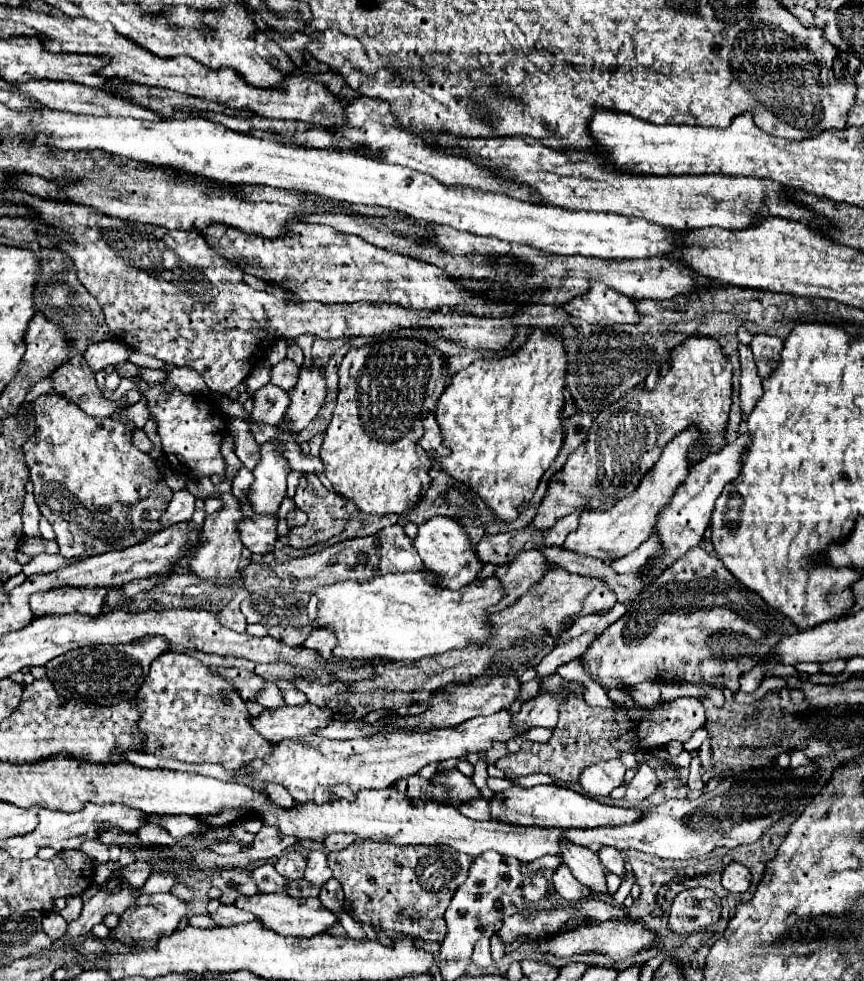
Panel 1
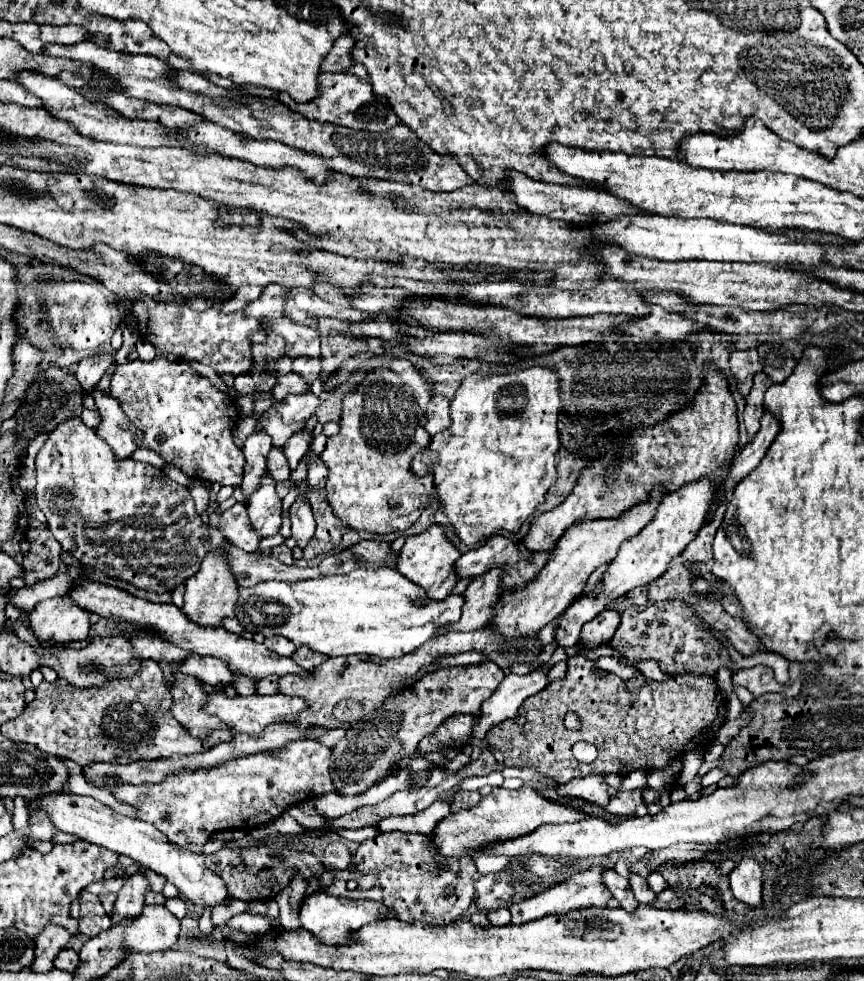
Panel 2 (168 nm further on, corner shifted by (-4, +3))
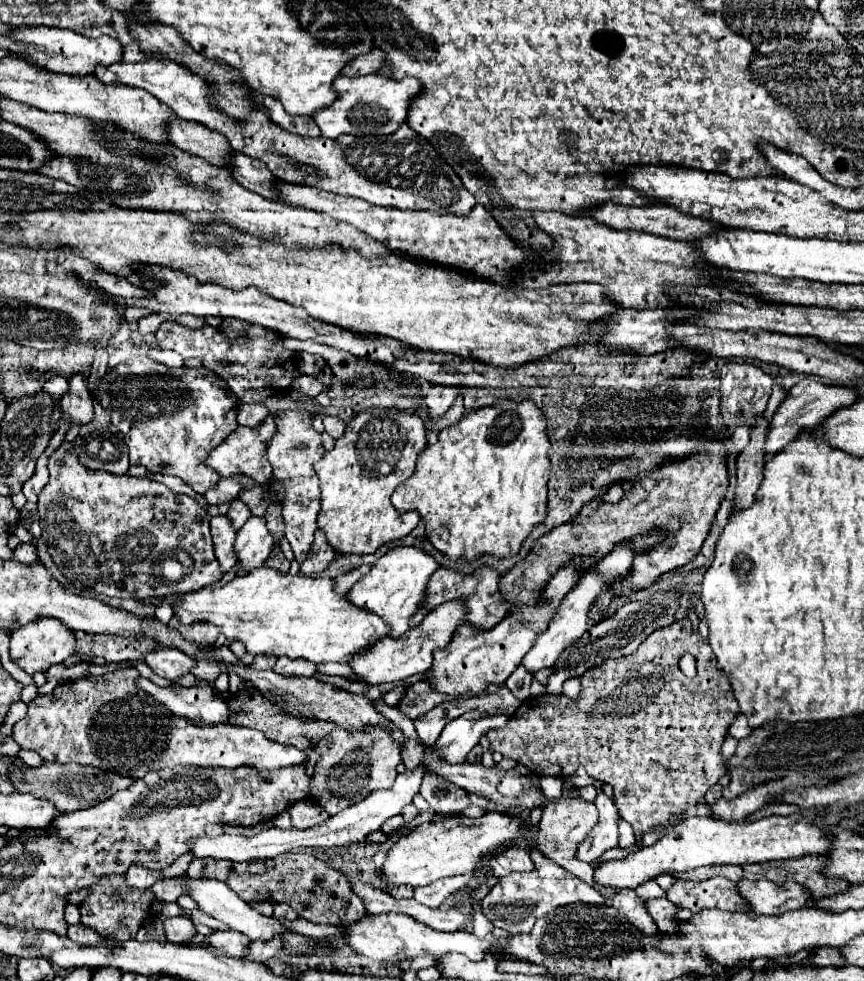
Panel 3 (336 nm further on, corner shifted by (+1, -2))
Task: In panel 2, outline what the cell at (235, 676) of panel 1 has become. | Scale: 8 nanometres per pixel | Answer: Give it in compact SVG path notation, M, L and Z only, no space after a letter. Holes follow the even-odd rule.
M189 654L179 664L179 672L187 674L187 676L195 676L201 682L207 682L211 686L215 686L215 684L231 684L231 680L233 680L233 674L229 672L227 664L223 664L223 660L219 660L215 656Z

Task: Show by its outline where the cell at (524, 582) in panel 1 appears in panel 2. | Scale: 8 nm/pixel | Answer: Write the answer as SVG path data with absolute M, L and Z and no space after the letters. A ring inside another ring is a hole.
M493 568L485 576L479 576L469 582L465 592L461 594L467 604L463 604L463 612L459 622L455 622L447 632L471 632L475 628L487 626L493 616L493 606L501 594L501 572Z

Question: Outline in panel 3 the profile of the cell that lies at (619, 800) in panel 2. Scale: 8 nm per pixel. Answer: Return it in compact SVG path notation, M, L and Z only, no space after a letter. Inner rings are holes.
M600 793L594 803L598 807L600 819L598 819L596 827L590 831L590 835L580 843L578 853L576 853L576 857L580 861L588 861L588 863L598 861L608 849L618 847L620 813L616 809L616 803L612 799L608 799L604 793Z

